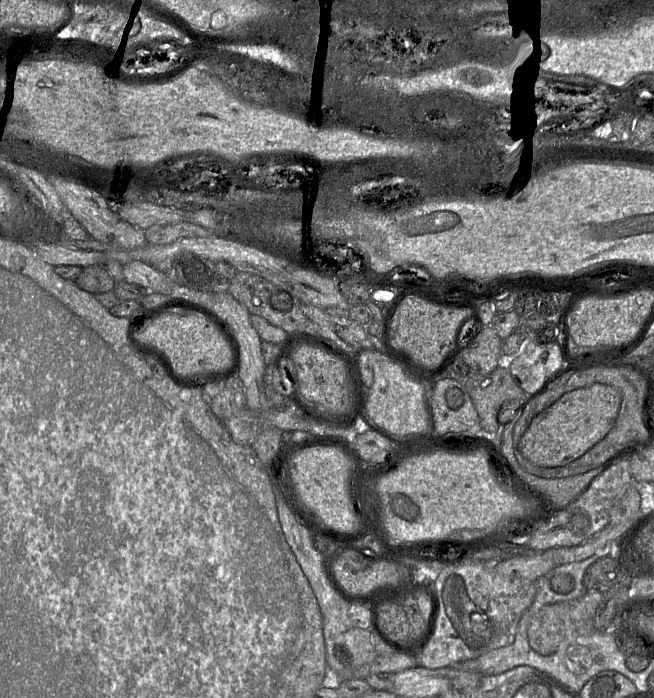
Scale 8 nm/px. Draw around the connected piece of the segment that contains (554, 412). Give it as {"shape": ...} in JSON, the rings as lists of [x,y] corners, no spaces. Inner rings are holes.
{"shape":[[[594,383],[565,393],[539,413],[519,442],[520,453],[542,467],[557,467],[581,457],[613,428],[619,414],[622,393],[619,389]]]}

